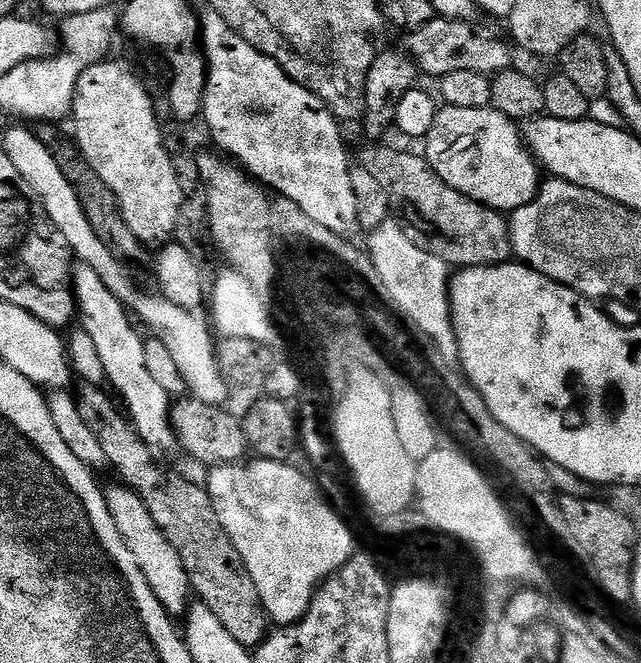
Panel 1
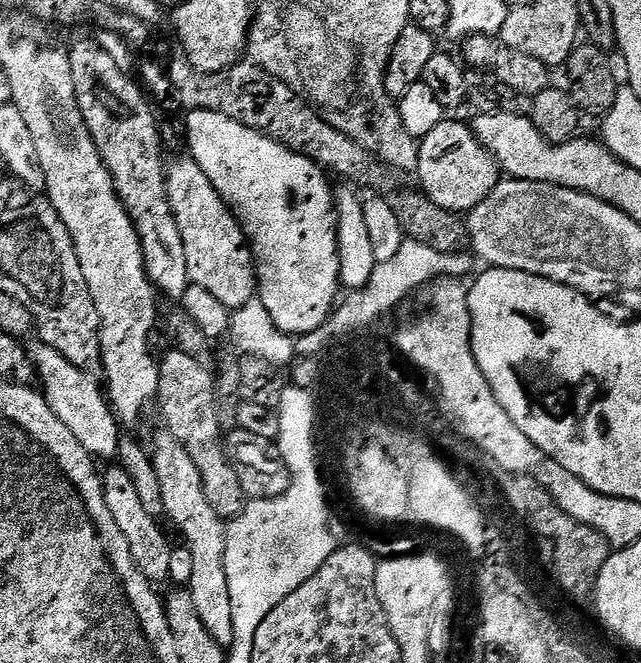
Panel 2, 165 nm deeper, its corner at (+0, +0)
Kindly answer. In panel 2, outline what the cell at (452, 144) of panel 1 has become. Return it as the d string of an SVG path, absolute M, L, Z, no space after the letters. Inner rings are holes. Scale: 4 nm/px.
M445 118L430 134L419 141L420 153L415 175L420 176L419 187L425 196L448 212L467 214L478 206L502 179L499 164L484 149L483 142L475 131L460 120Z

